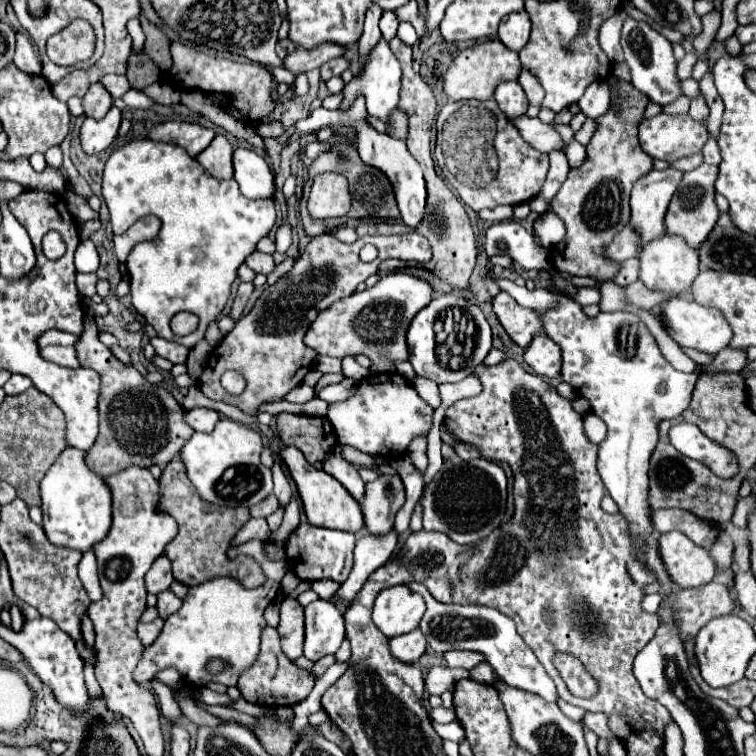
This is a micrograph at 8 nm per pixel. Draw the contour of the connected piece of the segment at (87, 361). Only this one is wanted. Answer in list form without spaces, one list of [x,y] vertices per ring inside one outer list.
[[[85,315],[81,343],[75,343],[81,367],[89,367],[101,377],[99,391],[99,435],[85,455],[87,467],[97,475],[113,475],[127,465],[165,467],[189,441],[193,429],[183,423],[183,409],[175,397],[159,385],[151,385],[135,367],[117,361],[109,347],[97,339],[93,317]]]

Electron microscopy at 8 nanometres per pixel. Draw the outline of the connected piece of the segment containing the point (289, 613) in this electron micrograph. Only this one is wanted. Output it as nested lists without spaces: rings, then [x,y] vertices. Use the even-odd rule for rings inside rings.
[[[287,597],[281,603],[281,623],[277,627],[281,635],[281,649],[283,653],[295,661],[303,655],[303,607]]]

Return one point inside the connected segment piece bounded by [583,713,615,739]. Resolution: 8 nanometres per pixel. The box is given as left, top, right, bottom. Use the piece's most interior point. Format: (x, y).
(597, 721)

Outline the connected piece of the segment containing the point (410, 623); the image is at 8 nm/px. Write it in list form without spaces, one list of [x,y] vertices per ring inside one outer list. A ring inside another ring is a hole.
[[[395,585],[383,589],[377,595],[373,607],[373,623],[385,637],[391,639],[417,629],[423,613],[423,597],[409,591],[407,585]]]

